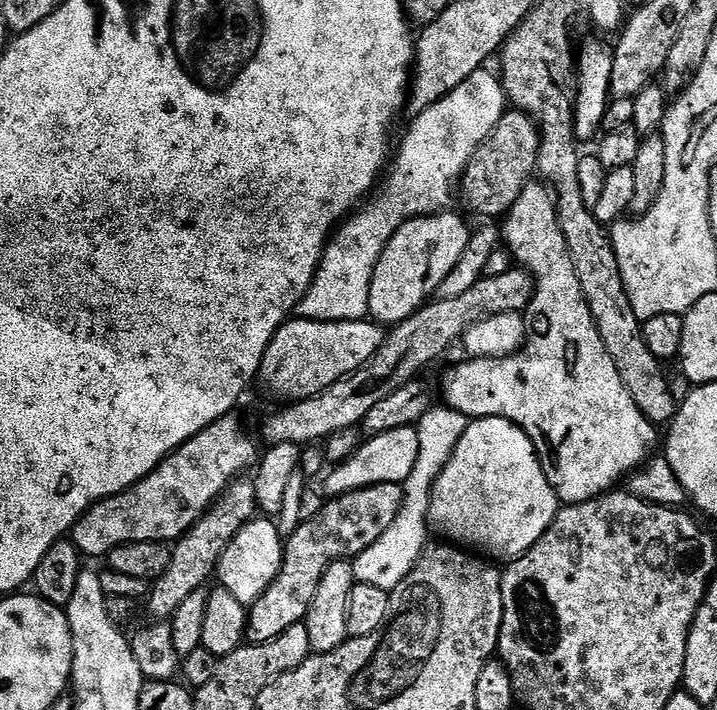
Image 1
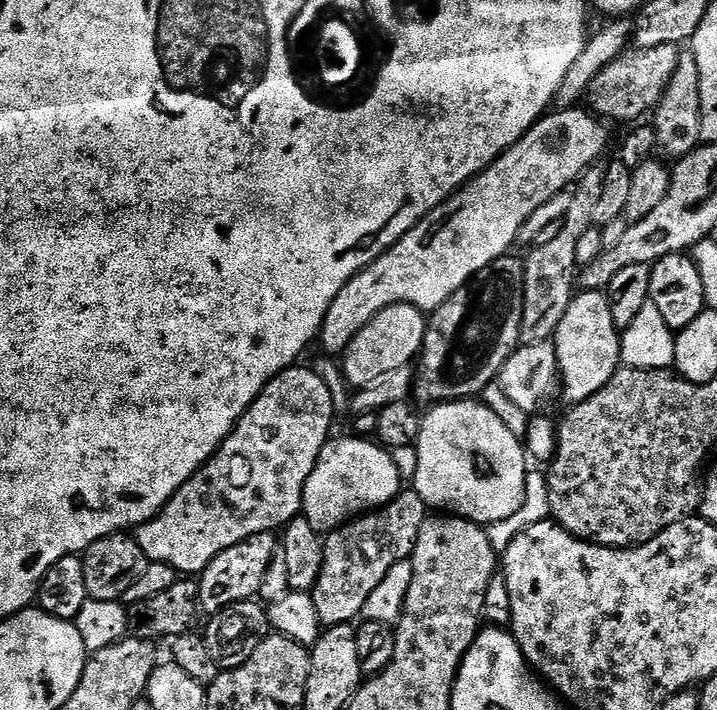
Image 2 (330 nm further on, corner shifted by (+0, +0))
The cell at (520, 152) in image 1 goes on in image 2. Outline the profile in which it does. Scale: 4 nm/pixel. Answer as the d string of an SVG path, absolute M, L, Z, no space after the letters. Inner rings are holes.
M675 44L641 48L633 53L633 56L625 54L610 62L610 66L602 69L594 82L590 82L586 93L587 103L592 103L591 111L605 121L636 120L655 110L670 86L674 72L678 70L682 55L681 49Z

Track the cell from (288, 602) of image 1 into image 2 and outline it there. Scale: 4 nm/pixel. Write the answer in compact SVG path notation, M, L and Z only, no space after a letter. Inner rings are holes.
M404 490L383 508L369 511L327 533L322 574L310 593L314 610L318 610L318 618L324 628L352 624L355 616L363 613L366 600L374 594L374 590L378 590L390 570L411 557L424 519L426 505L422 497L415 490Z

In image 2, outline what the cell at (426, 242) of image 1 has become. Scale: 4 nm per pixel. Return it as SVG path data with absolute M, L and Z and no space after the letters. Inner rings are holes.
M409 304L387 308L352 339L348 351L343 353L345 378L353 384L353 389L359 390L378 382L390 370L409 367L419 357L427 329L428 320L420 309Z

